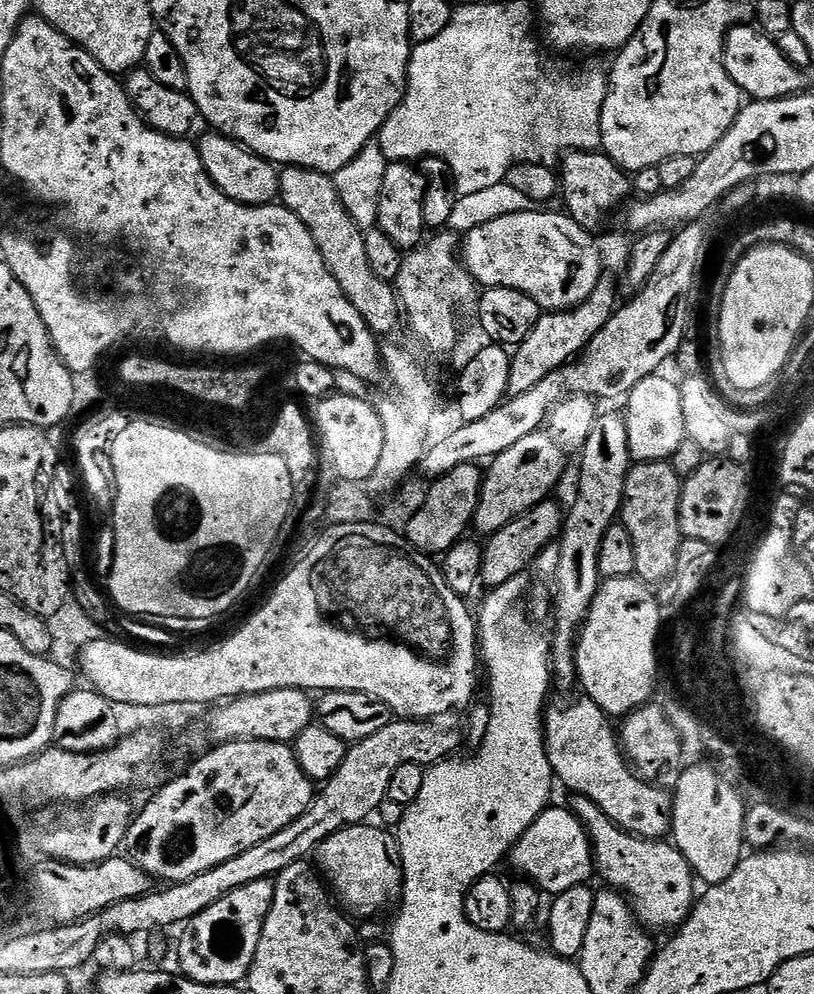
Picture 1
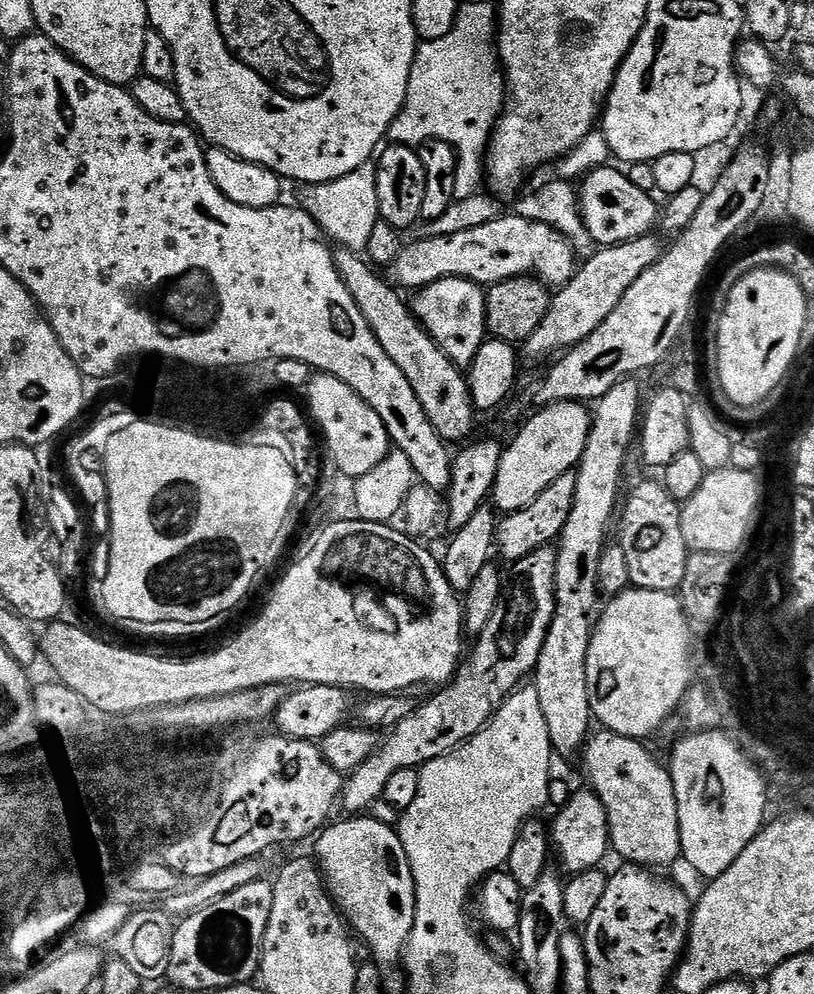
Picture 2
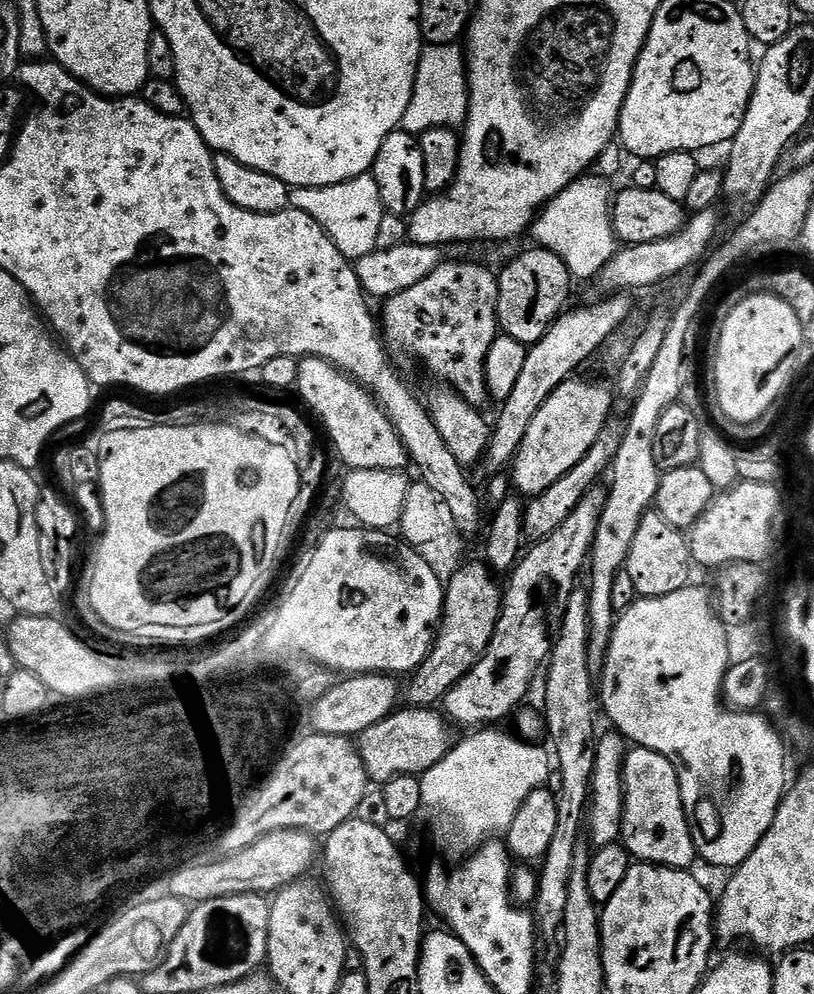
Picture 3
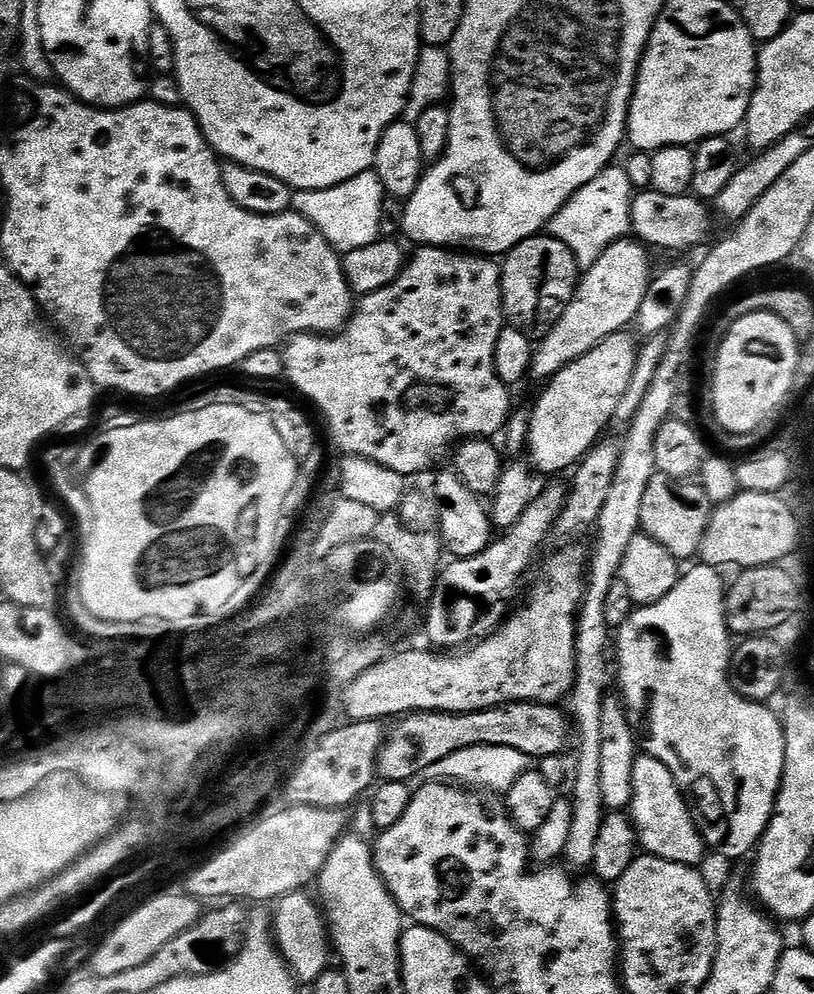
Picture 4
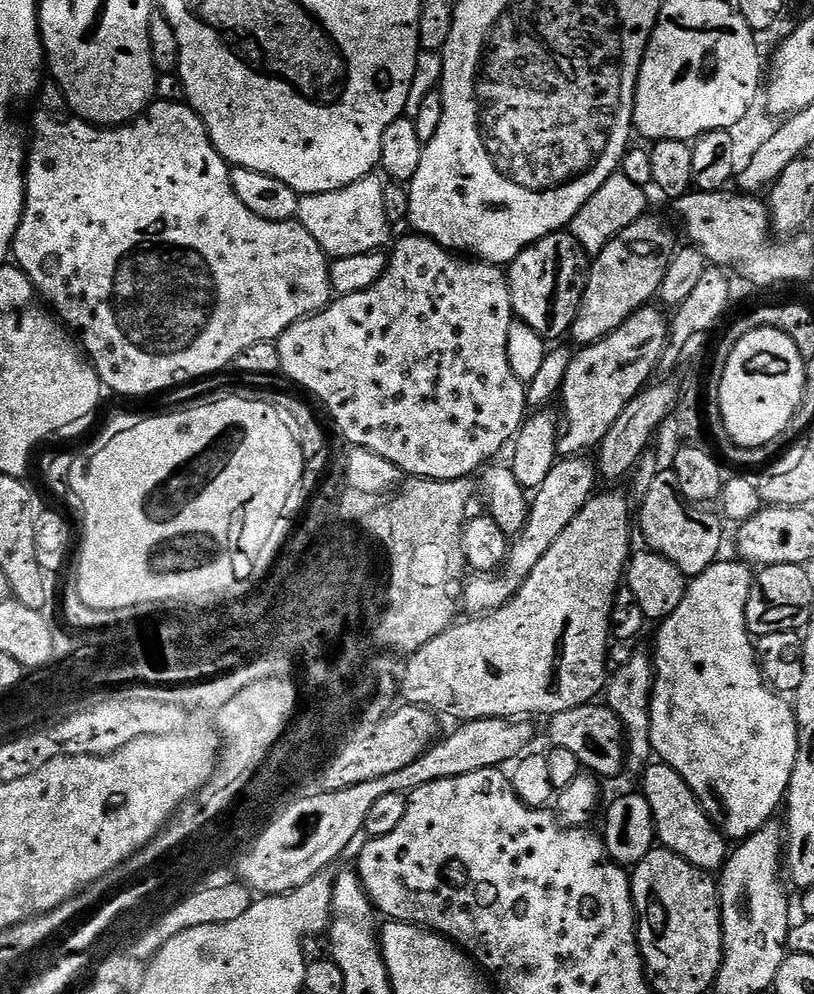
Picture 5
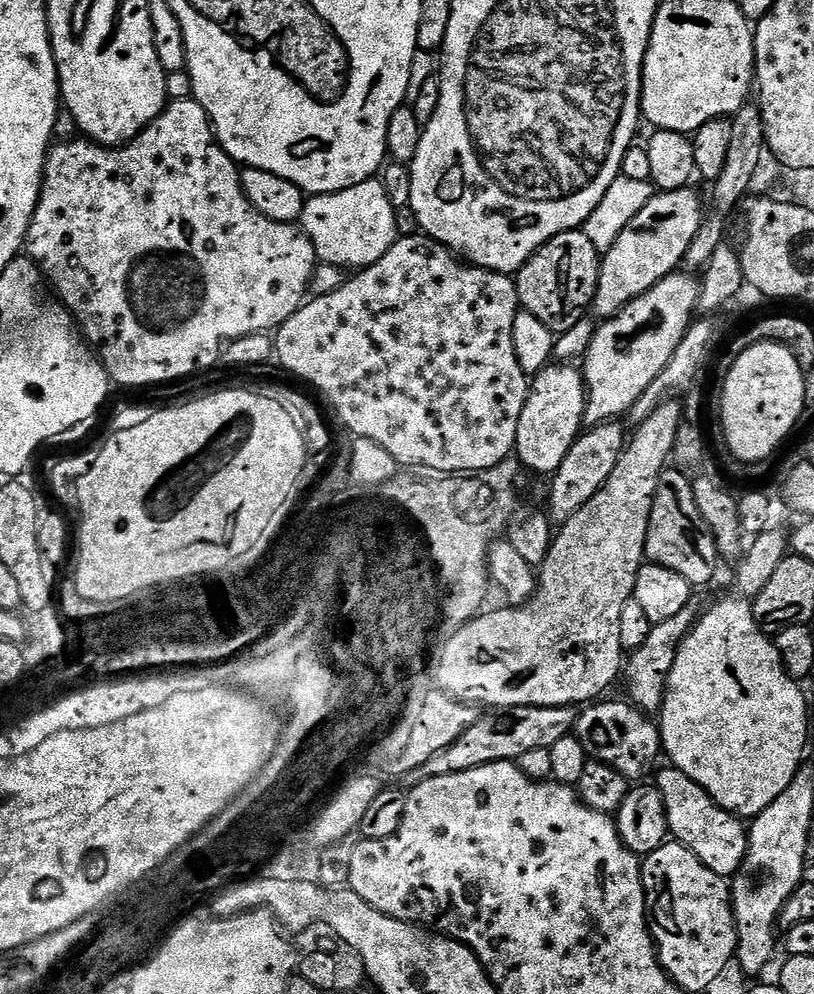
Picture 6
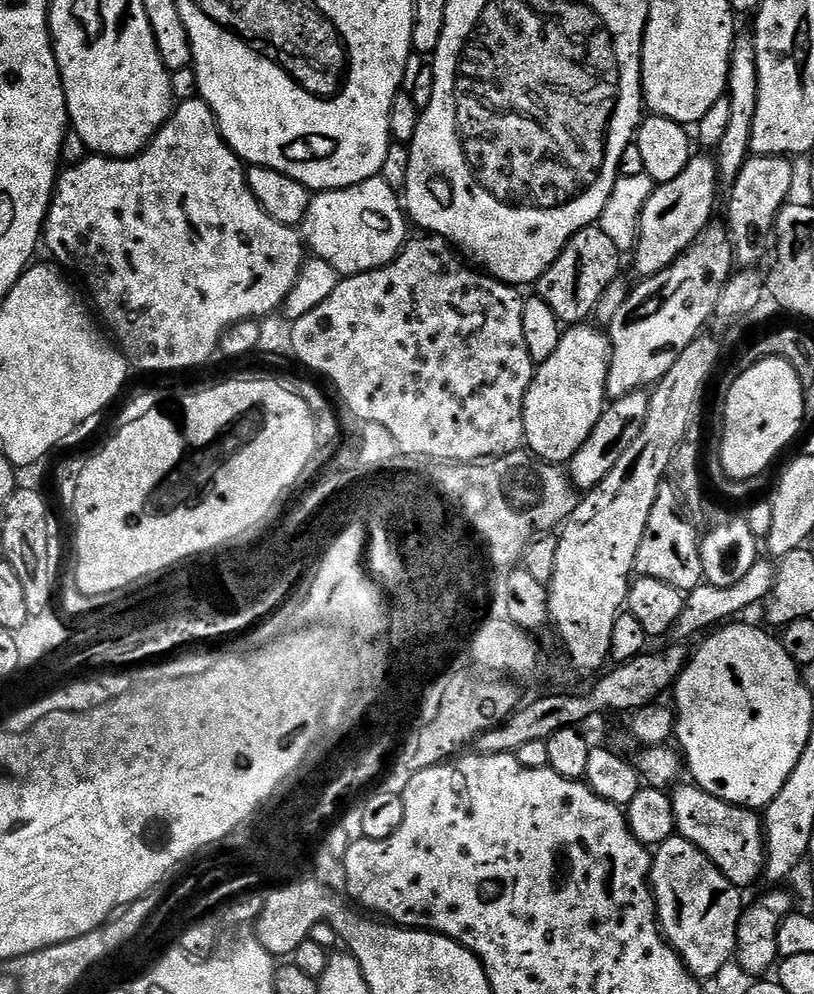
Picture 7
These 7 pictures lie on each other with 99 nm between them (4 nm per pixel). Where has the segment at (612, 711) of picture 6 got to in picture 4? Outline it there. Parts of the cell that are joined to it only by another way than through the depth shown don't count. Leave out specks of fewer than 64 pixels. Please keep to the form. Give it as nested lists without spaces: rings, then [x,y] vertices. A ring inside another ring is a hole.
[[[504,704],[500,708],[487,708],[481,712],[414,712],[403,718],[397,719],[396,724],[385,735],[384,745],[380,747],[380,756],[376,759],[376,770],[381,781],[385,780],[402,780],[405,782],[415,781],[415,776],[420,776],[427,773],[434,766],[434,762],[442,762],[442,758],[450,758],[450,754],[454,754],[458,750],[466,750],[467,748],[473,748],[479,744],[485,744],[486,746],[506,746],[510,750],[518,750],[522,754],[526,754],[529,758],[543,758],[546,756],[559,756],[567,753],[568,748],[568,730],[570,734],[570,720],[567,715],[564,716],[560,713],[561,709],[555,704]]]

